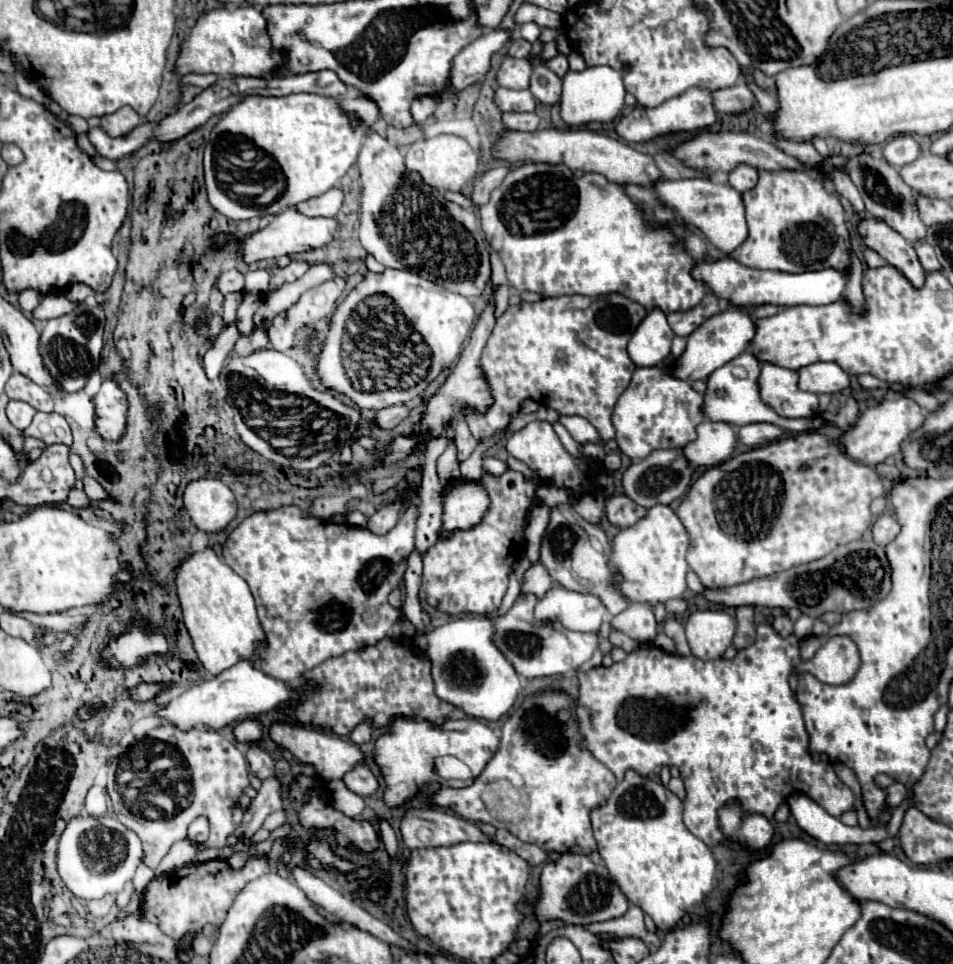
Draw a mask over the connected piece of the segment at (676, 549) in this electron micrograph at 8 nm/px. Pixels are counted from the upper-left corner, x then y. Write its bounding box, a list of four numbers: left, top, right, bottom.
[613,507,689,603]

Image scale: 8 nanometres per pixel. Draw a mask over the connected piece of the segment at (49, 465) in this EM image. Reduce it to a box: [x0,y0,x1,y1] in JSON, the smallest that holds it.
[7,453,75,507]

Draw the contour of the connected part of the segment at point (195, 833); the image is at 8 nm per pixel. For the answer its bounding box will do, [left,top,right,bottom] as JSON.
[189,815,209,841]

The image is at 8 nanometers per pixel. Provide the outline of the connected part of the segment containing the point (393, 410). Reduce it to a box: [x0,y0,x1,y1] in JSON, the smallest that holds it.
[377,405,409,429]

